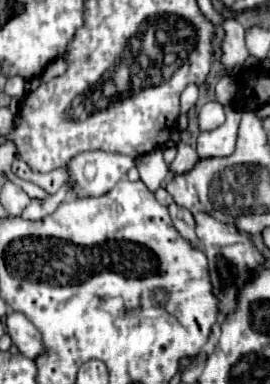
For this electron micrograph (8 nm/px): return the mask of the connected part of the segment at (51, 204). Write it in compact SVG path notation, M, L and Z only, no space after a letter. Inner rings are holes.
M64 185L56 194L50 195L49 198L38 201L32 200L30 209L25 210L25 219L39 220L53 213L59 204L64 200L71 190L71 185ZM35 204L35 205L33 205Z

